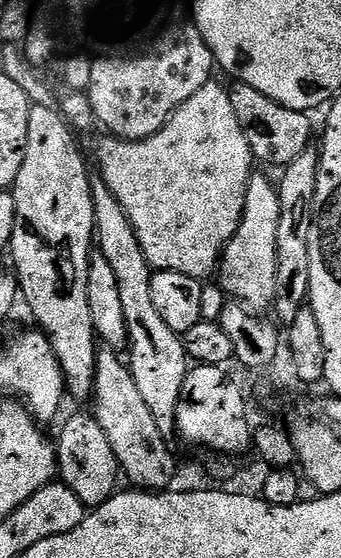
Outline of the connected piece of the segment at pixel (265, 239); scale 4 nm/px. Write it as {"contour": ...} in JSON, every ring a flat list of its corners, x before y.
{"contour":[[255,174,247,186,247,202,239,230,225,248,219,265,219,284,234,301,244,302,250,309,265,310,275,298,277,285,277,243,275,234,279,234,279,198,278,185,267,177]]}

